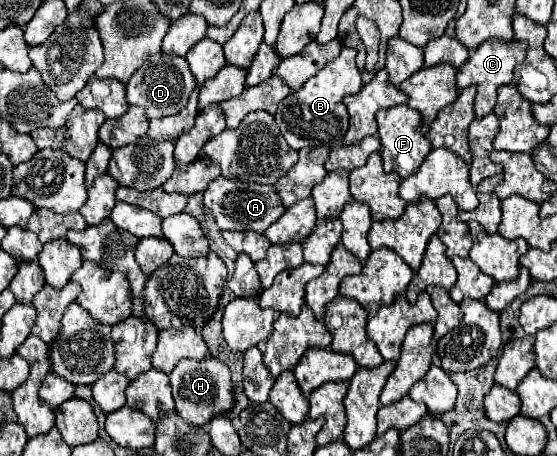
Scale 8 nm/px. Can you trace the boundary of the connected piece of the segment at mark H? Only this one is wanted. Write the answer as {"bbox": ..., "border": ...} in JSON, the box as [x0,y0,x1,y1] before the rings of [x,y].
{"bbox":[171,357,233,425],"border":[[[205,357],[201,361],[181,359],[177,367],[171,371],[173,399],[175,411],[191,425],[205,425],[215,415],[225,415],[233,407],[233,387],[231,387],[231,371],[225,363],[215,357]]]}

